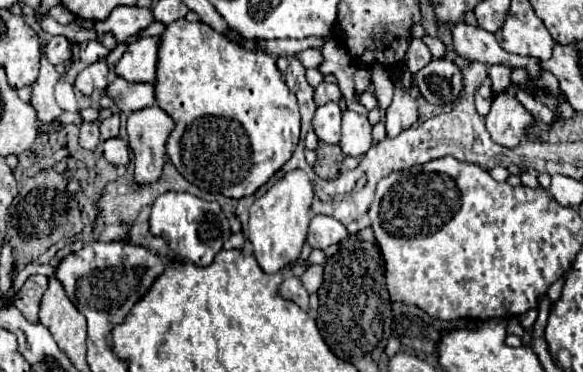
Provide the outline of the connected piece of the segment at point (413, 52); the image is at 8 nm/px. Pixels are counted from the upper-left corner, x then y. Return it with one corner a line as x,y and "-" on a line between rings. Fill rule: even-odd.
416,25
416,29
412,31
412,45
410,45
410,49
408,49
408,69
410,69
410,73
412,73
412,89
414,89
414,95
418,95
420,97
420,91
418,91
418,85
416,85
416,73
420,71
420,69
424,69
430,61
432,61
432,53
430,53
430,49
428,49
428,45
422,41
422,35
424,35
424,31
422,31
422,25

